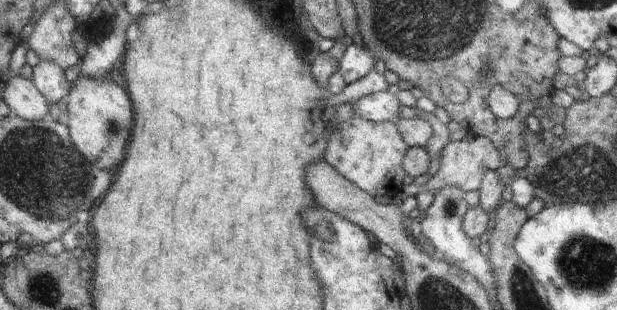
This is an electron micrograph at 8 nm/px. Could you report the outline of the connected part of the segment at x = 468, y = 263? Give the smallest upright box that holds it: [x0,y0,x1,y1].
[421,186,494,290]

